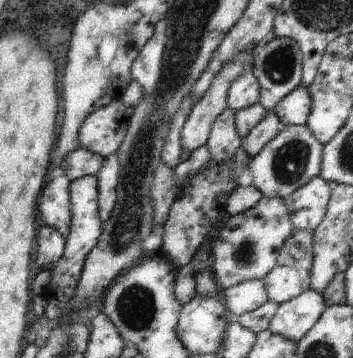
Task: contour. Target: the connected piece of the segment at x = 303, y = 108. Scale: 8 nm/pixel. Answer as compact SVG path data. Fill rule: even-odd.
M299 85L273 109L284 125L303 126L307 124L313 104L307 88Z

